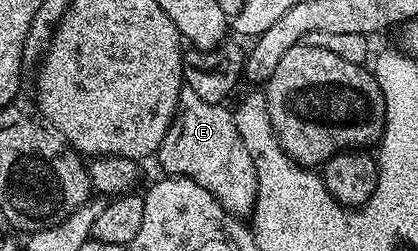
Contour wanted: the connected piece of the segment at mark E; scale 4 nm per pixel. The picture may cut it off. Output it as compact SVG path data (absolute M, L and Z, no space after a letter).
M183 86L178 98L178 113L168 133L164 133L164 141L156 152L157 159L167 176L180 175L196 181L196 185L204 185L228 213L246 217L253 212L258 192L256 165L252 165L248 145L244 145L240 133L236 133L234 113L229 106L204 101L204 97Z

